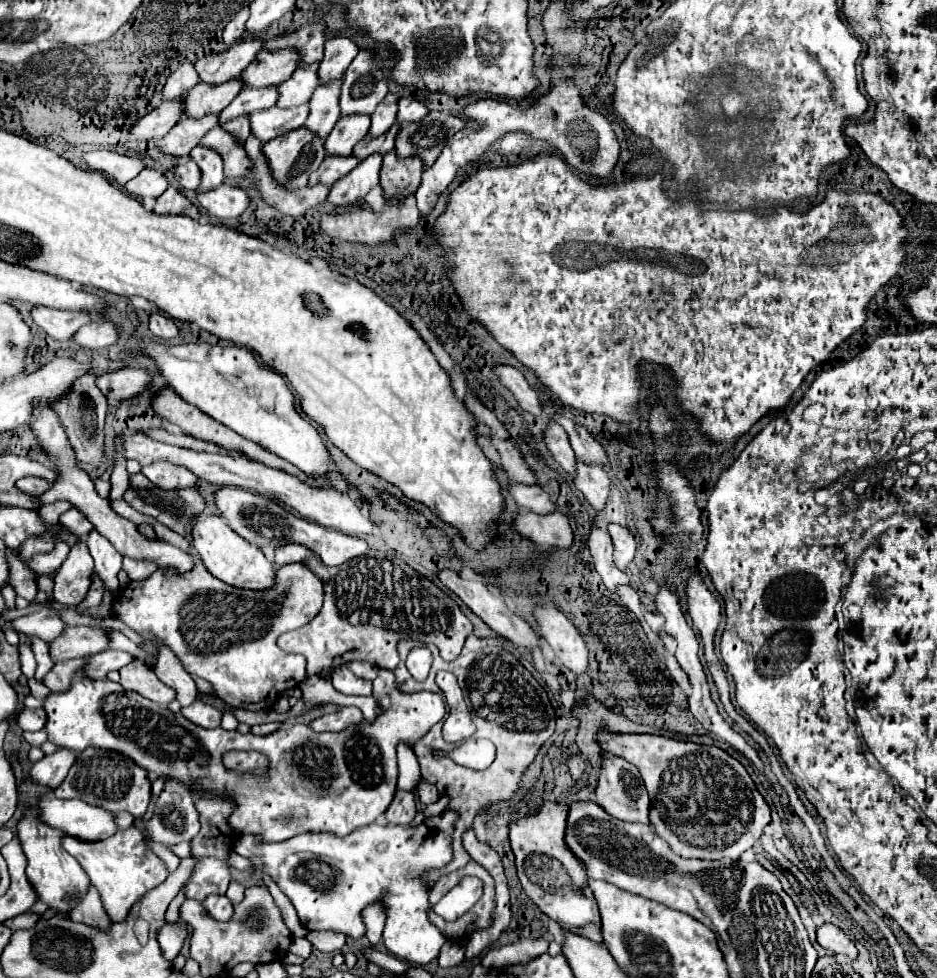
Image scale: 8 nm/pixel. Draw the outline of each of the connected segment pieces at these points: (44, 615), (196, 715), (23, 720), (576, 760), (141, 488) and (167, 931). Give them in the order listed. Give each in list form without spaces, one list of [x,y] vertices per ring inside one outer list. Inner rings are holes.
[[[51,607],[33,611],[31,615],[15,619],[15,631],[25,633],[29,637],[37,635],[47,643],[51,643],[55,637],[59,637],[65,631],[65,627],[67,625],[61,621],[57,609],[51,609]]]
[[[197,700],[191,705],[183,707],[180,712],[185,719],[189,719],[189,721],[193,721],[195,725],[201,725],[201,727],[205,727],[205,729],[219,727],[223,715],[218,709]]]
[[[23,709],[17,713],[17,725],[23,731],[41,731],[47,723],[47,715],[43,709]]]
[[[575,755],[575,757],[569,759],[567,765],[569,765],[569,773],[571,773],[571,777],[573,777],[575,781],[579,781],[581,775],[583,775],[583,771],[585,771],[585,761],[583,761],[579,755]]]
[[[143,473],[131,475],[131,487],[127,489],[127,493],[123,495],[123,499],[135,507],[139,513],[157,519],[161,525],[173,529],[175,533],[179,533],[181,537],[187,537],[187,541],[191,541],[191,527],[193,527],[193,519],[201,513],[205,513],[207,505],[205,499],[199,491],[197,485],[191,485],[189,489],[177,489],[177,493],[167,493],[167,489],[161,489],[157,485],[153,485]]]
[[[181,919],[177,923],[165,921],[163,927],[157,931],[157,941],[161,945],[163,957],[173,961],[175,955],[181,951],[185,937],[187,937],[187,925]]]

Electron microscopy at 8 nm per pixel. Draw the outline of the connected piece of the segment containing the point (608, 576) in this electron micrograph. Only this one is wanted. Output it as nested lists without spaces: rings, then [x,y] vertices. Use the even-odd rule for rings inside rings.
[[[591,525],[587,547],[591,551],[595,569],[603,577],[603,583],[607,585],[609,591],[615,591],[617,585],[629,585],[627,575],[623,571],[619,571],[613,561],[613,541],[603,527]]]

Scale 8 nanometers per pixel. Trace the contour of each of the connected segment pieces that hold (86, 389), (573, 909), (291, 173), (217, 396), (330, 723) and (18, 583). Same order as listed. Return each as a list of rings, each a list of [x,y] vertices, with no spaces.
[[[87,375],[81,379],[81,383],[75,385],[73,393],[61,399],[55,407],[55,413],[69,437],[71,447],[75,449],[75,455],[79,461],[101,465],[103,459],[103,425],[105,425],[105,413],[107,413],[107,399],[105,395],[97,389],[93,375]]]
[[[547,801],[537,815],[523,817],[511,823],[511,847],[515,853],[519,881],[533,903],[553,919],[561,929],[587,937],[595,943],[603,943],[601,917],[595,897],[587,895],[585,865],[573,857],[573,851],[565,845],[565,817],[567,807]]]
[[[293,129],[267,141],[263,147],[273,177],[287,189],[305,187],[309,173],[319,169],[325,159],[323,139],[309,129]]]
[[[145,341],[143,353],[153,357],[175,389],[191,405],[221,421],[241,437],[287,459],[309,477],[325,477],[333,461],[317,433],[317,427],[295,407],[295,397],[285,379],[267,369],[251,351],[243,347],[221,347],[209,343],[167,347],[157,341]]]
[[[355,706],[342,707],[338,711],[323,715],[314,720],[309,727],[317,733],[321,731],[343,731],[349,725],[358,726],[364,721],[360,709]]]
[[[11,553],[8,556],[9,562],[9,583],[13,585],[13,589],[17,591],[19,597],[27,599],[29,603],[37,603],[37,585],[33,581],[33,571],[29,571],[25,567],[25,563],[22,560],[17,559],[15,553]]]

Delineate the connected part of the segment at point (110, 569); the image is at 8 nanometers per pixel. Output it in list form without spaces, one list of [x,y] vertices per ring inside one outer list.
[[[91,531],[85,537],[85,543],[95,559],[95,573],[105,581],[105,585],[109,587],[109,591],[119,589],[119,581],[117,581],[117,573],[121,571],[121,561],[123,557],[113,549],[113,545],[101,537],[97,531]]]

